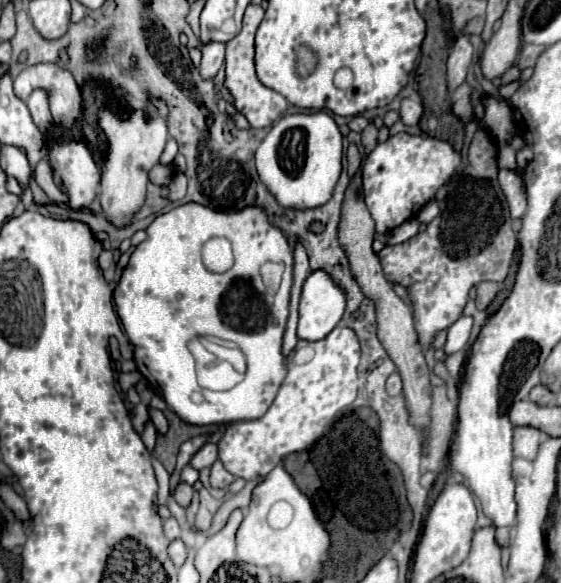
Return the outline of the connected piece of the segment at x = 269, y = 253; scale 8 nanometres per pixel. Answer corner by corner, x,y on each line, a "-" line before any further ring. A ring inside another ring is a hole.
181,205
165,215
159,215
147,227
147,237
133,251
129,265
121,275
119,287
113,293
113,301
123,331
129,337
129,343
133,345
133,359
137,363
137,369
149,381
153,391
165,399
169,409
175,415
179,415
183,423
217,425
217,423
235,423
243,419
257,419
269,409
271,401
275,399
275,393
279,391
279,385
283,383
285,377
285,357
281,353
281,341
289,315
291,283
293,283
293,249
283,237
283,231
275,229
267,221
263,209
219,213
215,209
203,209
203,205
-
211,237
225,237
233,245
235,265
223,275
209,273
201,263
201,247
-
267,261
285,263
285,273
279,293
275,293
273,297
265,297
263,281
259,275
261,265
-
207,335
219,337
223,341
233,341
247,357
247,373
245,379
239,385
235,385
231,391
223,393
213,391
213,403
199,403
193,397
195,393
199,393
199,385
197,385
197,363
193,355
195,347
191,347
191,341
193,337
207,337

